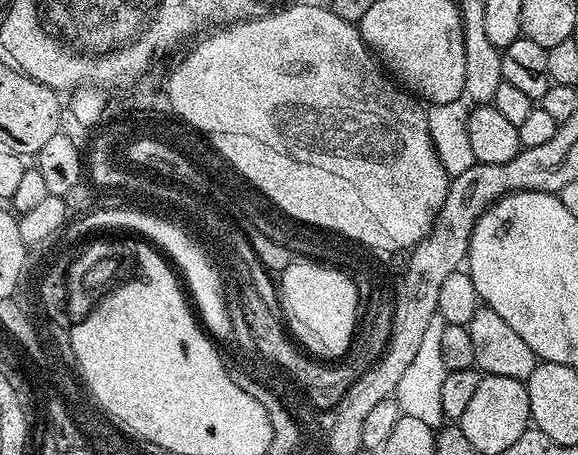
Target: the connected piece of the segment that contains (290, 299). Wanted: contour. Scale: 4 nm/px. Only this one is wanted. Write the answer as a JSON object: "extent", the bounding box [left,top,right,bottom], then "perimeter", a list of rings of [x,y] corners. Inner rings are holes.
{"extent":[279,261,359,361],"perimeter":[[[295,261],[279,275],[279,298],[284,324],[296,342],[310,356],[321,361],[337,361],[355,340],[353,330],[357,327],[359,313],[359,290],[344,270],[316,261]]]}

